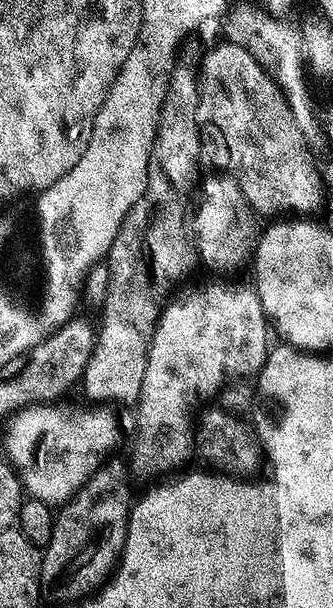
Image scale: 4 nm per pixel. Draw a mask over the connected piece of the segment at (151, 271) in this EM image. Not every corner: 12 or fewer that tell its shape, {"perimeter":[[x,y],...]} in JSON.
{"perimeter":[[177,73],[146,196],[108,249],[82,387],[135,403],[194,262],[196,82]]}

